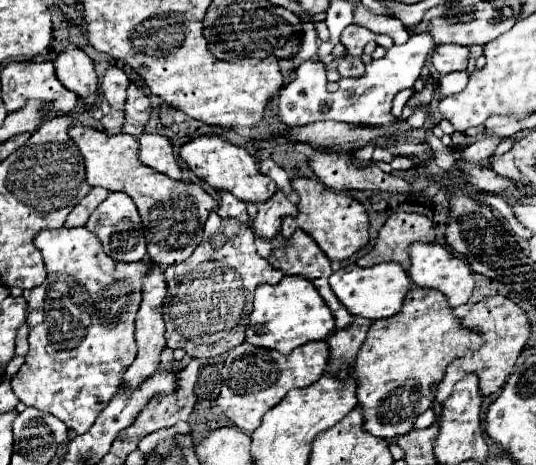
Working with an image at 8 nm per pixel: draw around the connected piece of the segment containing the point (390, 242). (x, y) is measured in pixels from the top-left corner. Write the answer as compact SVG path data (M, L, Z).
M395 212L389 216L385 226L379 230L375 248L357 260L361 268L369 268L379 262L397 262L403 270L409 270L409 246L413 242L435 242L433 222L423 214Z

